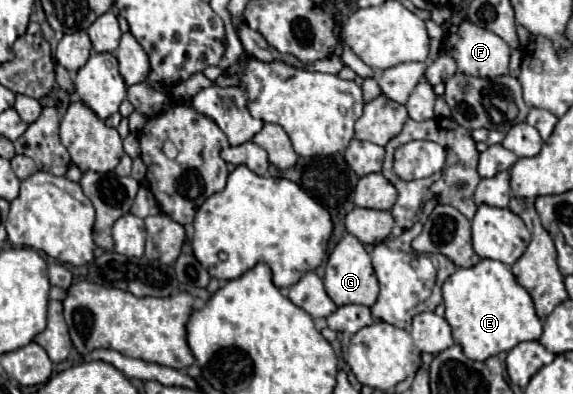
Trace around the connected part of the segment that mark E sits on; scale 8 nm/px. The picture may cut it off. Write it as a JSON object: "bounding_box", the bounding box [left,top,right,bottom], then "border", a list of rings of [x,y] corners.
{"bounding_box":[442,260,542,362],"border":[[[480,260],[472,268],[458,268],[442,284],[442,294],[452,336],[462,344],[470,360],[482,362],[494,354],[508,352],[520,342],[538,340],[542,336],[542,322],[528,290],[518,282],[510,266],[498,260]]]}

